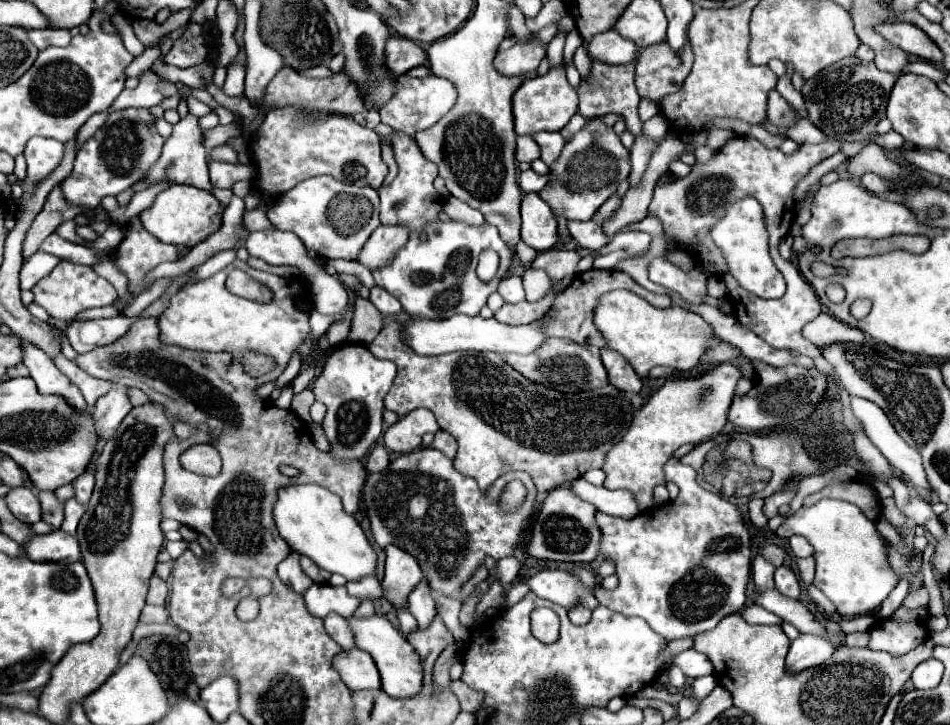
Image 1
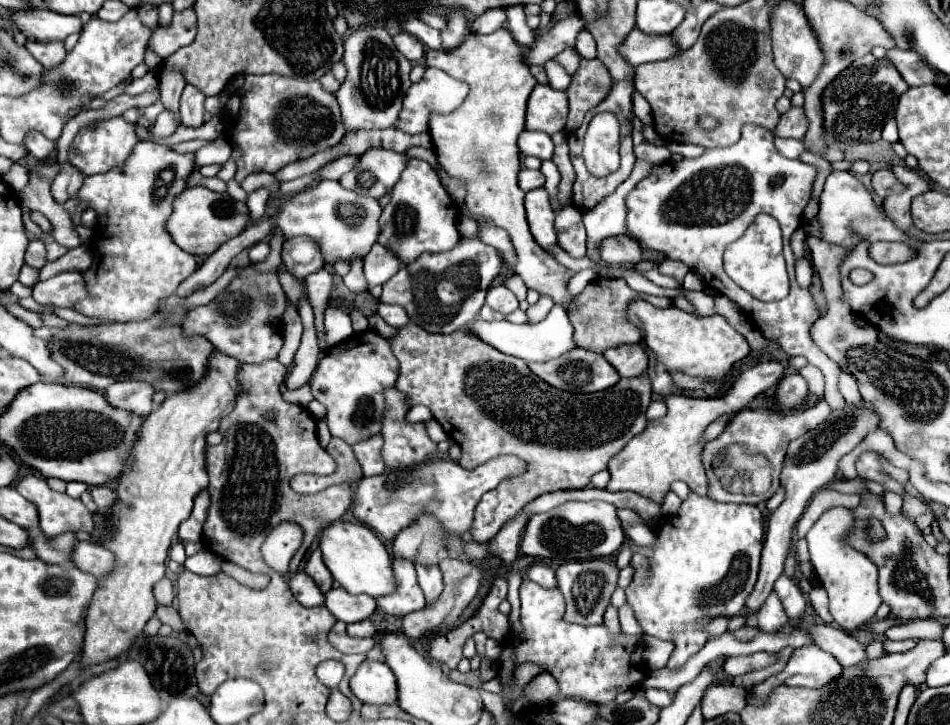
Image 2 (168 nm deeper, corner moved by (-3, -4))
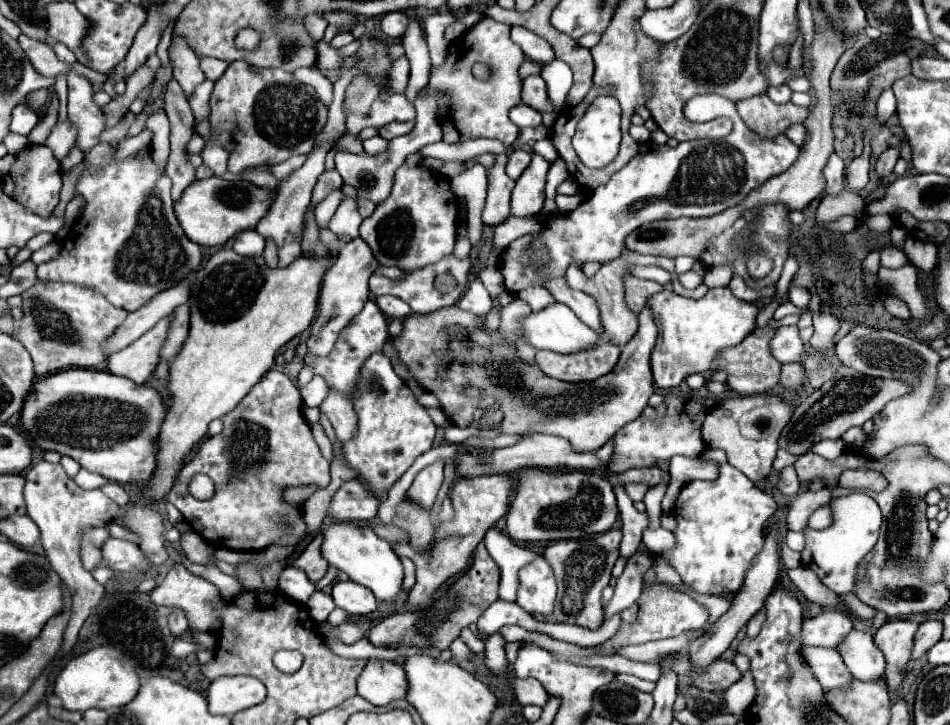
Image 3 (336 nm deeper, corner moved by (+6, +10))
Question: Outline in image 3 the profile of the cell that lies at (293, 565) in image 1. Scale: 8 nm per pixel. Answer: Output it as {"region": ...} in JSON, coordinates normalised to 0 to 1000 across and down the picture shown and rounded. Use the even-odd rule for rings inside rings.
{"region":[[[302,782],[298,785],[296,796],[294,796],[294,812],[300,823],[304,823],[311,832],[321,834],[323,826],[334,815],[332,804],[325,801],[325,796],[321,796],[321,788],[313,785],[313,782]]]}

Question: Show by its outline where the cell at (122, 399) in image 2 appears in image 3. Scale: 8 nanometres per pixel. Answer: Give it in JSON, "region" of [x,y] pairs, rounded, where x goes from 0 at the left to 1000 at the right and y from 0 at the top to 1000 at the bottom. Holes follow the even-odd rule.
{"region":[[[180,437],[169,440],[151,465],[146,465],[132,481],[119,487],[119,492],[115,492],[113,498],[113,512],[119,517],[134,520],[142,531],[151,531],[159,520],[163,503],[167,501],[167,481],[174,470],[178,440]]]}

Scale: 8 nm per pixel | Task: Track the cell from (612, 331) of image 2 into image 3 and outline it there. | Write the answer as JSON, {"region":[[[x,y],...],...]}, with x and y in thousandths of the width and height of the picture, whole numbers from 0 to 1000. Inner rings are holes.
{"region":[[[658,379],[656,382],[658,390],[658,415],[662,421],[662,426],[673,434],[675,426],[679,423],[681,410],[698,401],[698,393],[689,390],[689,388],[679,388],[679,385],[671,385],[666,379]]]}

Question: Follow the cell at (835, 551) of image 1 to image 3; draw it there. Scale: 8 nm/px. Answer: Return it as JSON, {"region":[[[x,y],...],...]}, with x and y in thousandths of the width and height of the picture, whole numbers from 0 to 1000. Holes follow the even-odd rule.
{"region":[[[895,681],[874,691],[877,721],[866,732],[847,730],[847,757],[843,760],[843,774],[847,782],[856,785],[864,804],[881,821],[898,818],[898,804],[902,801],[902,779],[921,754],[928,724],[928,709],[919,687],[909,681]]]}

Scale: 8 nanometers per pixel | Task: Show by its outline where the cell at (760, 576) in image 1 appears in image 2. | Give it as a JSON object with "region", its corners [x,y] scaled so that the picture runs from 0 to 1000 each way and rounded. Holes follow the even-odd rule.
{"region":[[[811,821],[811,826],[802,834],[802,843],[798,843],[798,868],[804,873],[817,873],[827,859],[829,854],[823,843],[823,834],[819,832],[819,823]]]}

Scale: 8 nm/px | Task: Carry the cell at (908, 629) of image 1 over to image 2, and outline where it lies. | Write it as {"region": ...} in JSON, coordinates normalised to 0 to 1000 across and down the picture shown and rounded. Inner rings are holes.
{"region":[[[954,881],[954,884],[933,884],[931,892],[935,901],[952,901],[958,898],[958,892],[962,892],[962,881]]]}

